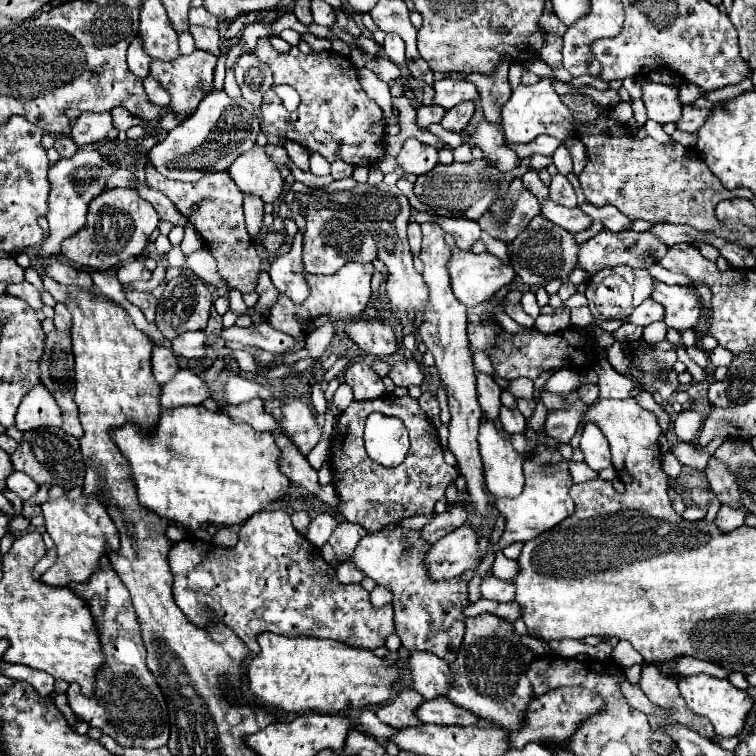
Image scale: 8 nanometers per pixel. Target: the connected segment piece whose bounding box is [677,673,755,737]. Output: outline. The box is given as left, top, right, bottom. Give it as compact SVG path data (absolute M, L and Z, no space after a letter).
M705 673L681 677L677 685L679 685L681 695L685 697L687 707L693 713L697 713L697 715L707 717L713 723L717 735L721 735L721 737L735 737L735 735L743 733L745 719L747 719L749 711L755 705L755 701L747 695L747 691L741 691L741 689L733 687L727 679L715 679L715 677L705 675Z

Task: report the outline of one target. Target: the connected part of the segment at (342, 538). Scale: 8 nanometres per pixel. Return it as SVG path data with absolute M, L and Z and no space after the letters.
M349 521L339 523L330 537L335 543L337 561L339 563L347 561L365 535L367 535L367 531L363 527L357 527L357 523L349 523Z

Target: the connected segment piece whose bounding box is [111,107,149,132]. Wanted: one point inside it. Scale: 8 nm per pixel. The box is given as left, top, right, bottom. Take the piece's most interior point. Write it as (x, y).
(122, 120)

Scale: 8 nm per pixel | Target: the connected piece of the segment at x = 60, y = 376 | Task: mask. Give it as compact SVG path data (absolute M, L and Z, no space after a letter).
M51 331L45 339L45 353L39 363L41 383L51 391L63 413L61 429L77 439L83 437L83 427L77 417L75 395L75 371L73 371L73 351L71 337L63 331Z

